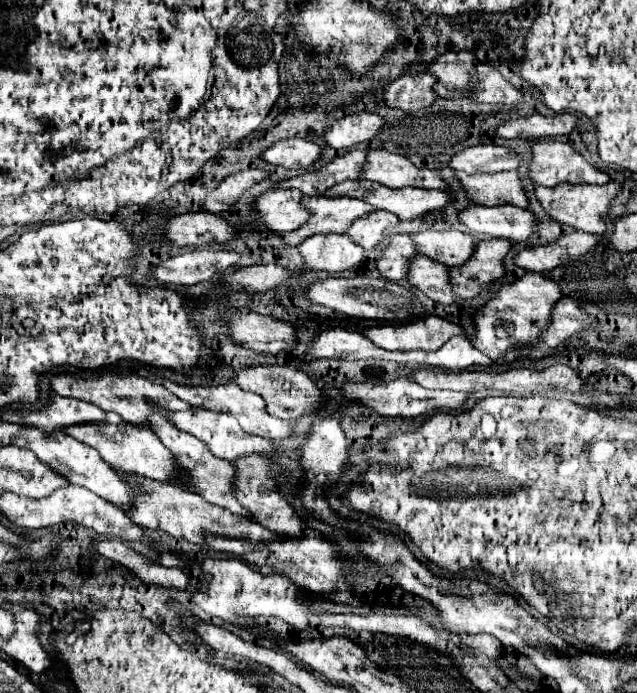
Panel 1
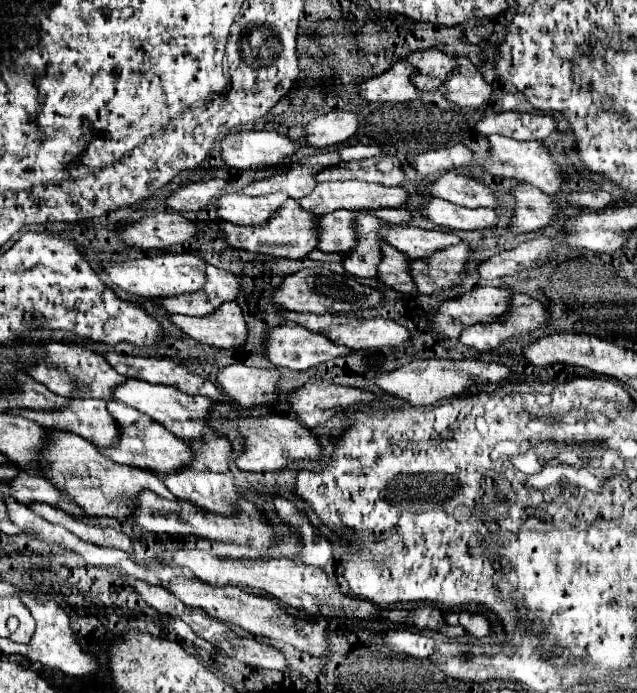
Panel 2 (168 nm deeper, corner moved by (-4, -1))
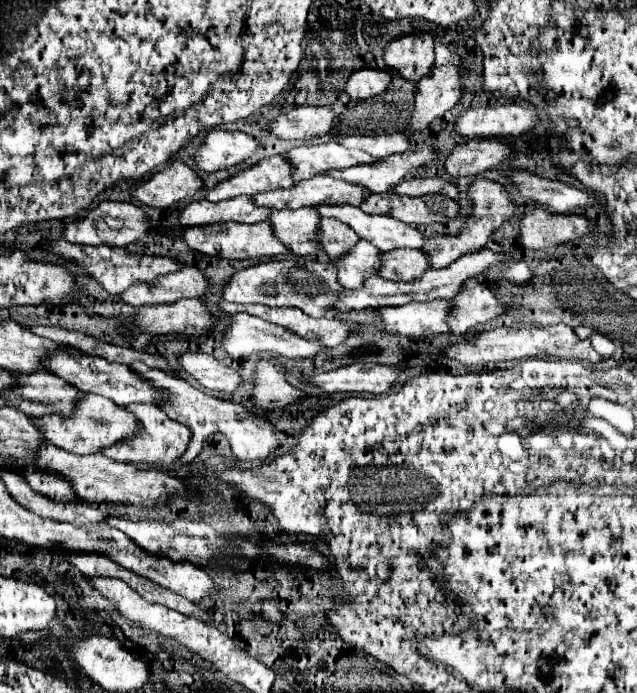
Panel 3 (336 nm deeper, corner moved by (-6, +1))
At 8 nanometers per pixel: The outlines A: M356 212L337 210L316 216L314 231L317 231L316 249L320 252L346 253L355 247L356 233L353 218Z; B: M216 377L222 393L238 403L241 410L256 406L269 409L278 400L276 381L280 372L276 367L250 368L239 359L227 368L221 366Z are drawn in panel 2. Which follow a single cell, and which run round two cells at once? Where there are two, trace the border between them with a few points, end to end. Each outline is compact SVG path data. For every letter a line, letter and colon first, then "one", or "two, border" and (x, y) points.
A: one
B: one

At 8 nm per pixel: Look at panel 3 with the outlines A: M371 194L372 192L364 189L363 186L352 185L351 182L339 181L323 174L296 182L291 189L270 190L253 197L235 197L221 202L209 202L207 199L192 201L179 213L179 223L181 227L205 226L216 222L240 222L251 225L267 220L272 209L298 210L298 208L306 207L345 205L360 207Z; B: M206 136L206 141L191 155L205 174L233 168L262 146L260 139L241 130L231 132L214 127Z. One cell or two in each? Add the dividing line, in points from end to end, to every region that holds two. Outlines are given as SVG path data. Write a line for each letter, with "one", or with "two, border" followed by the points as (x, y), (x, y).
A: two, border (252, 197), (251, 199), (256, 204), (268, 205), (272, 208)
B: one

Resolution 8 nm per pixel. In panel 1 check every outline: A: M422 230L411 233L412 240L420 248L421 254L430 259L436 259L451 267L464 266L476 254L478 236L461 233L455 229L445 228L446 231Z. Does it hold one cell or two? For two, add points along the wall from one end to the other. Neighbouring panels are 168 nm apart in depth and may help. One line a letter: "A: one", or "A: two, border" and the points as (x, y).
A: one

